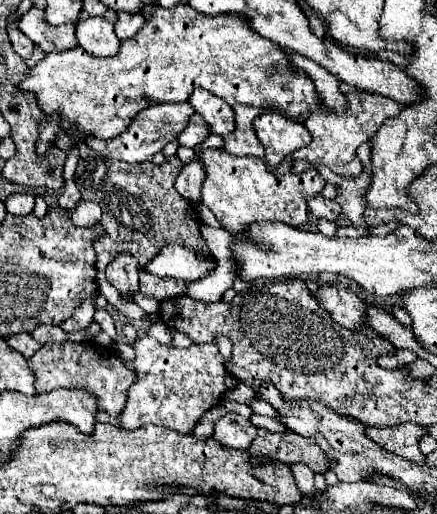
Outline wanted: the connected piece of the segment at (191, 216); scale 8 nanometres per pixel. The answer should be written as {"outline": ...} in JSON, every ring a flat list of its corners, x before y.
{"outline":[[80,142,80,162,74,174,74,184,82,194,82,200,92,200,96,204,102,204,102,226,106,230,106,236,102,236,102,240,96,240,96,254,98,254,98,264,100,264,100,272,118,256,118,254,130,254,138,260,138,270,140,270,140,292,146,298,152,300,166,300,170,296,178,296,184,294,188,290,188,286,192,282,188,280,174,280,174,278,160,278,154,276,146,270,146,264,158,256,158,252,168,246,170,242,178,242,184,244,186,248,198,252,200,256,210,256,210,248,206,244,206,240,200,236,200,218,198,212,194,208,194,204,190,200,186,200,184,196,180,196,174,188,176,176,180,174,182,162,178,156,170,156,166,158,166,162,162,166,154,166,152,162,142,162,142,164,124,164,118,160,104,160,100,154,92,152,92,148,88,148,84,142]]}

